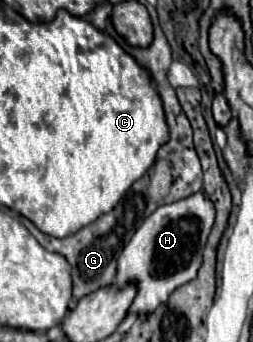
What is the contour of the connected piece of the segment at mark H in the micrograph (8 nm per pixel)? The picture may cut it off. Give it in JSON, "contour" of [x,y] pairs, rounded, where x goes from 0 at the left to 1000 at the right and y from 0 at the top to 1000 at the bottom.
{"contour":[[[775,561],[727,585],[688,596],[625,602],[538,673],[522,702],[498,713],[466,754],[451,842],[490,842],[498,830],[530,830],[538,865],[514,895],[514,918],[593,924],[632,889],[664,877],[664,865],[719,830],[775,813],[798,778],[798,731],[814,719],[814,696],[846,655],[846,602],[798,567]]]}

